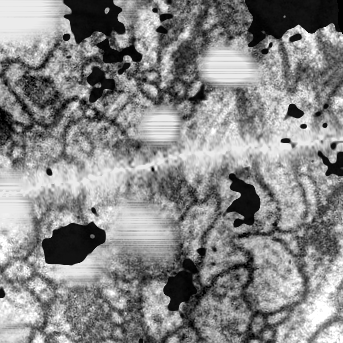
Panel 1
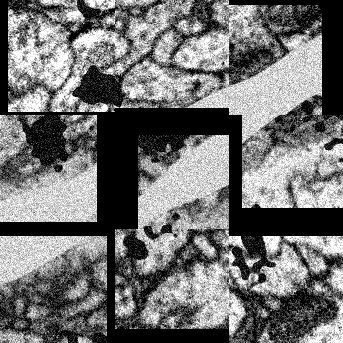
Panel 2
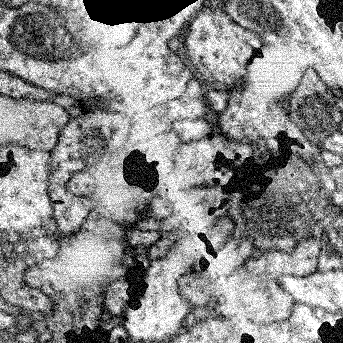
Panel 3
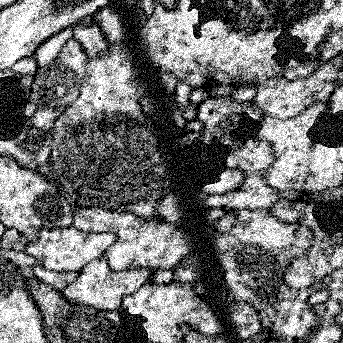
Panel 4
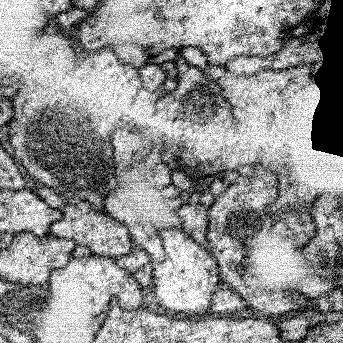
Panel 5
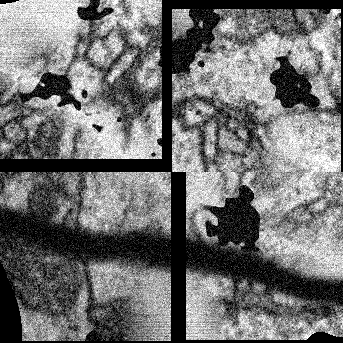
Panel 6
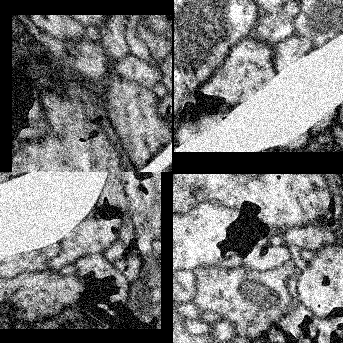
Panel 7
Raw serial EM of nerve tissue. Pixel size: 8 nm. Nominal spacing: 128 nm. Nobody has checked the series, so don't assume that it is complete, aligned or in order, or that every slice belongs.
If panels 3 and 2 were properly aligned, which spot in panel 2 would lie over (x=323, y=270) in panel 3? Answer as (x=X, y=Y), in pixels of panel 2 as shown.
(x=319, y=178)

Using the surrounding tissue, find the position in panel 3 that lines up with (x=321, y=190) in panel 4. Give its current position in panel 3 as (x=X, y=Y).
(x=15, y=225)

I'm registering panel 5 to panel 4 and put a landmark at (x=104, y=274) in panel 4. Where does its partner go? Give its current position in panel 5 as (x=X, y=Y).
(x=43, y=245)

